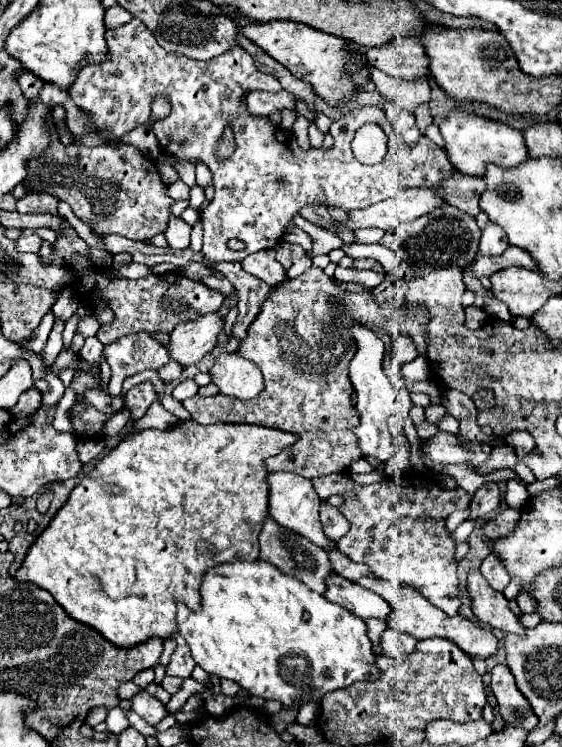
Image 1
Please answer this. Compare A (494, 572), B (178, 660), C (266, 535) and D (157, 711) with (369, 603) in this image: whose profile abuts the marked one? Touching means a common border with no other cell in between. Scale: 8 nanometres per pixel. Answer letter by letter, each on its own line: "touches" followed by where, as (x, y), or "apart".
A: apart
B: apart
C: touches (325, 582)
D: apart

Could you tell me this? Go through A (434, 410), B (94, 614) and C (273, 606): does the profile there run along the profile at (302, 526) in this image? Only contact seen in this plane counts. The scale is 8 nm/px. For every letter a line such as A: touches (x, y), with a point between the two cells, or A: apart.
A: apart
B: touches (267, 493)
C: apart

